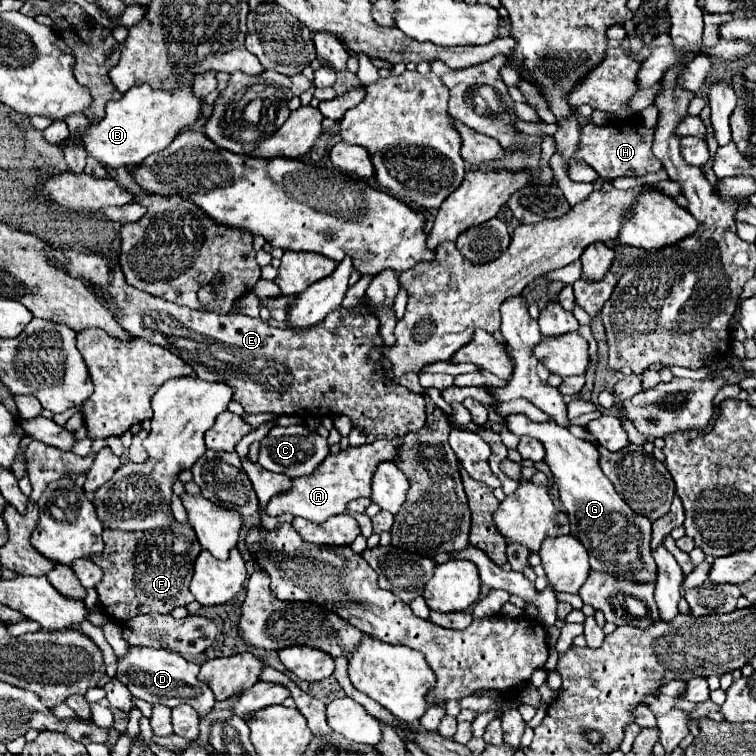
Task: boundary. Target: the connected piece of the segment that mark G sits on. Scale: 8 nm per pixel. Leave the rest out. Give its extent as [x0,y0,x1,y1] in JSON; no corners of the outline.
[507,414,655,584]

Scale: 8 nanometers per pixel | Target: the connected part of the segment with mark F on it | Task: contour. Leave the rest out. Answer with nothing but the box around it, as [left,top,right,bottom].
[91,522,201,622]

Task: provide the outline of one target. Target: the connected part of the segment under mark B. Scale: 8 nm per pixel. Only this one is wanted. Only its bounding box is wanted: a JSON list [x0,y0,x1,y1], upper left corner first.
[59,84,203,170]

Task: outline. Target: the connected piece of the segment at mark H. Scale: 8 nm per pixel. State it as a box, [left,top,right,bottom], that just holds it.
[577,120,661,180]

